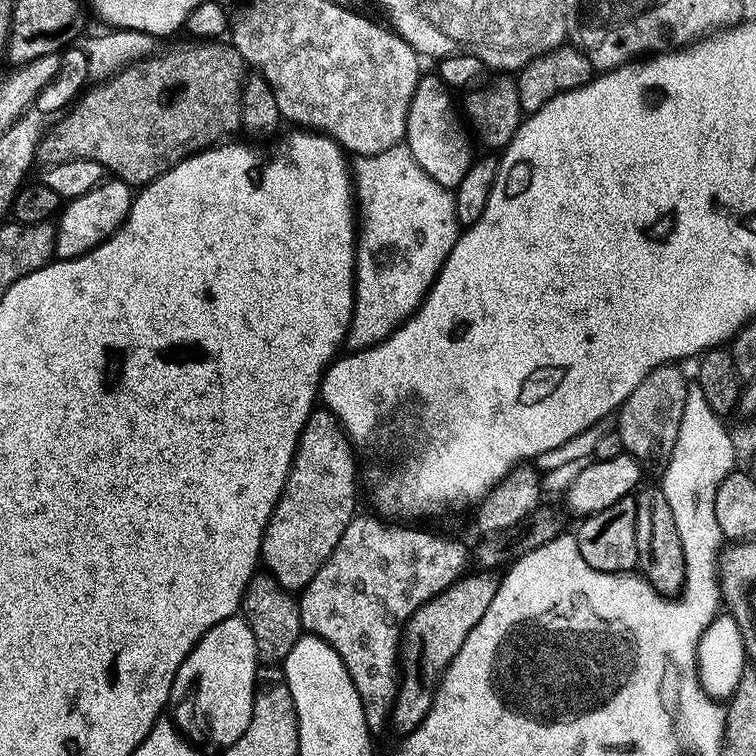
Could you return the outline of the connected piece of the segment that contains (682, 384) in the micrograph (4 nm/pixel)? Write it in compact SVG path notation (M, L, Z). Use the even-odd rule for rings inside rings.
M663 364L650 370L650 374L646 374L646 378L642 378L642 382L638 382L634 394L630 394L630 398L626 398L626 402L620 405L615 413L614 431L621 435L625 453L635 456L641 462L649 460L652 464L663 465L672 455L674 446L678 442L678 430L684 425L686 394L690 383L689 377L684 377L684 372L680 368L683 367L676 364Z

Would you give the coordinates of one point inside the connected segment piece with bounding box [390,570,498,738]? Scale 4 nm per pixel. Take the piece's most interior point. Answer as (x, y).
(432, 637)

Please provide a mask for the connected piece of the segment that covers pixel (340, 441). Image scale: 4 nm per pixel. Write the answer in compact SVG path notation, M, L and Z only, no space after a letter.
M327 410L313 411L312 417L306 422L304 429L300 431L300 441L296 443L296 457L292 459L292 468L288 471L288 477L284 483L282 494L278 498L275 510L268 520L268 525L264 531L264 537L260 540L260 560L266 567L267 575L273 576L286 591L296 594L299 593L308 583L310 578L314 578L314 574L318 574L318 570L322 570L322 566L326 562L326 558L330 558L330 554L334 554L334 546L338 546L338 538L342 538L342 530L346 530L346 526L350 526L352 517L357 515L356 508L356 456L353 441L349 440L347 432L341 426L340 421Z

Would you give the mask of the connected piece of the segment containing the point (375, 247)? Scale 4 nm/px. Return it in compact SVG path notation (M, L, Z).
M407 143L394 146L377 156L362 156L351 165L354 196L358 201L358 235L356 237L356 287L352 301L352 326L347 347L352 350L372 348L416 313L436 275L442 270L450 250L460 237L462 225L456 217L456 198L422 170Z

